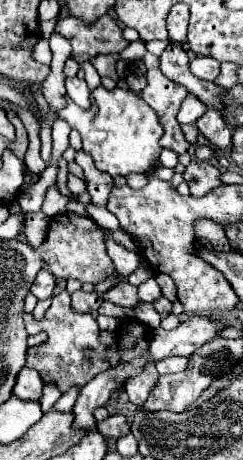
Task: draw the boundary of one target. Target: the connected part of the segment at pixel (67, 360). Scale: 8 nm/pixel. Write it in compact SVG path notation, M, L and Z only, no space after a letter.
M62 290L52 298L52 306L48 308L46 318L40 322L40 328L48 332L48 342L28 352L26 366L36 368L46 382L56 384L62 392L66 392L70 386L84 386L93 373L103 372L98 371L99 368L106 368L104 360L107 360L108 346L98 340L98 324L90 314L80 314L70 308L70 292Z

